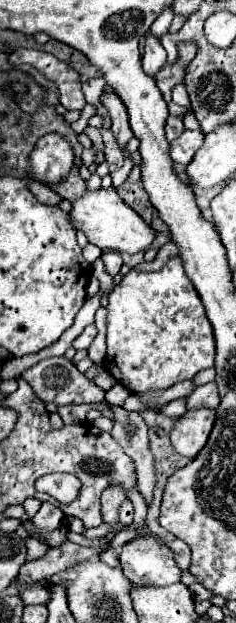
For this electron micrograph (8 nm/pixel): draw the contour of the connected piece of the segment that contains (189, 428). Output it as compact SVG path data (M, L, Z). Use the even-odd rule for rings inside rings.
M209 408L187 410L171 428L173 448L179 454L193 460L199 454L199 450L205 446L213 422L215 422L215 410Z

